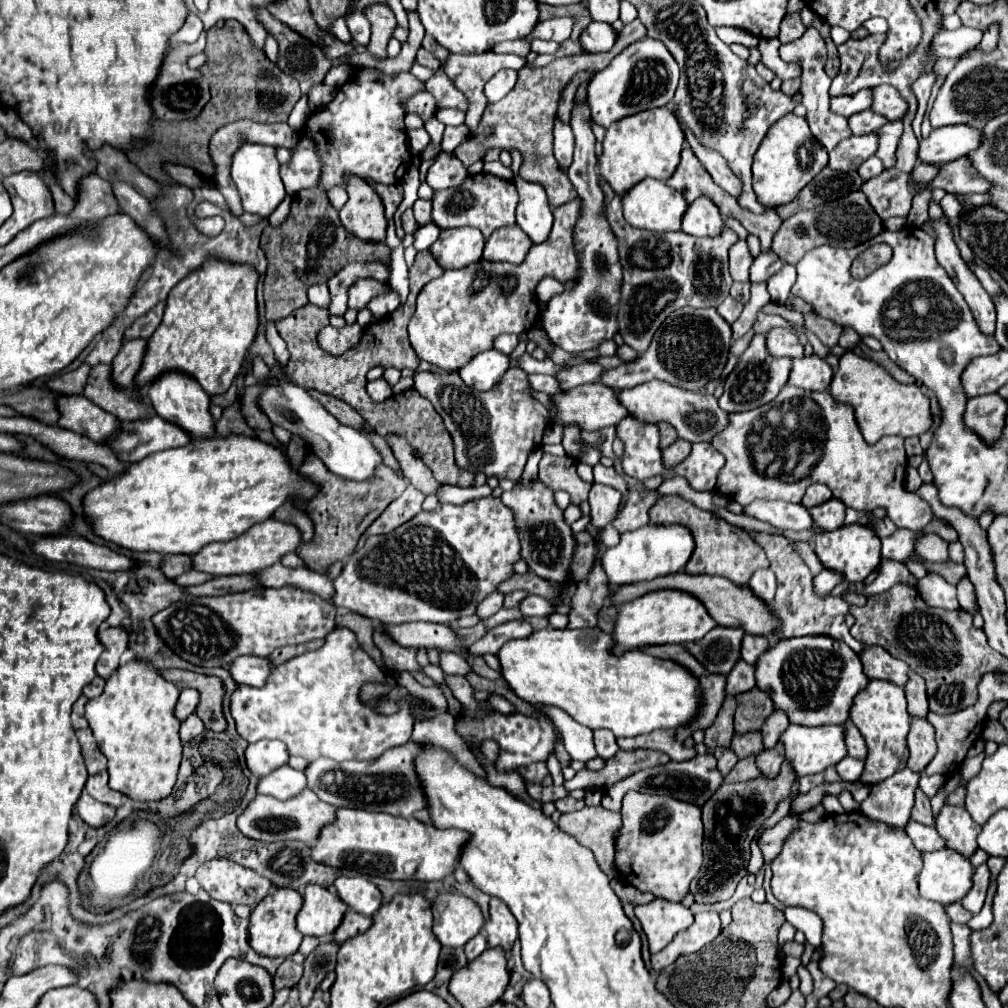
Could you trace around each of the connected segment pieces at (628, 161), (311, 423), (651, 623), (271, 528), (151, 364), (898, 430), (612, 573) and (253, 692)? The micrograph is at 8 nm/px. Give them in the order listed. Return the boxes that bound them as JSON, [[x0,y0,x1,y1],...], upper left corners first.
[[598,106,686,194],[260,384,384,482],[614,590,716,654],[194,520,302,576],[136,256,260,396],[830,352,932,444],[602,524,694,586],[230,628,414,762]]

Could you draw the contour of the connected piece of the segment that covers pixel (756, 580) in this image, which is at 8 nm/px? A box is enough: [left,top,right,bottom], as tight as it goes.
[750,568,776,602]

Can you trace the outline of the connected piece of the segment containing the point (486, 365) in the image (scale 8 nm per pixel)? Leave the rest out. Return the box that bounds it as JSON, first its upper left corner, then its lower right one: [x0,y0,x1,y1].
[460,350,508,392]

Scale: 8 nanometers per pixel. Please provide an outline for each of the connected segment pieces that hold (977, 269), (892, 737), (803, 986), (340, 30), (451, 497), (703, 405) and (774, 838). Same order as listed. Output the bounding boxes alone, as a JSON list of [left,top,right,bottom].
[[968,262,1002,298],[850,680,910,784],[798,965,812,996],[332,18,352,42],[438,484,492,504],[620,380,728,442],[758,814,799,864]]

